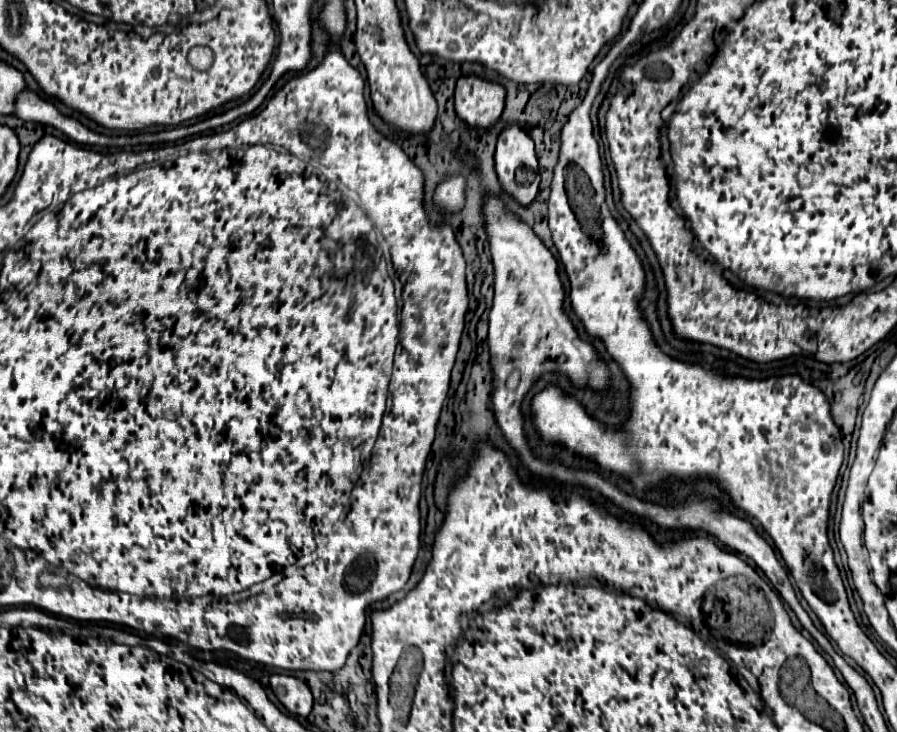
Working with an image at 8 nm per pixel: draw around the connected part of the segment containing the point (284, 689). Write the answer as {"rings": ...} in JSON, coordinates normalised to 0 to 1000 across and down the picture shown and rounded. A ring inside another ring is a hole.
{"rings":[[[304,921],[302,923],[302,940],[309,956],[329,978],[344,978],[349,970],[349,951],[340,932],[318,923],[318,921]]]}

